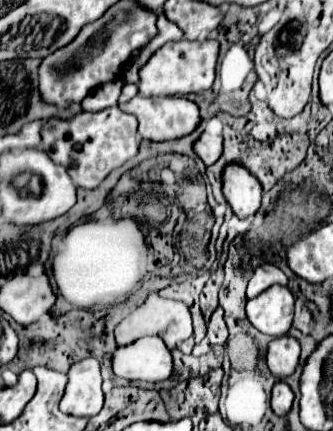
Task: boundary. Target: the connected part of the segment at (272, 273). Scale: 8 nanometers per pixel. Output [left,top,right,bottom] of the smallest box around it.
[247,263,287,299]

